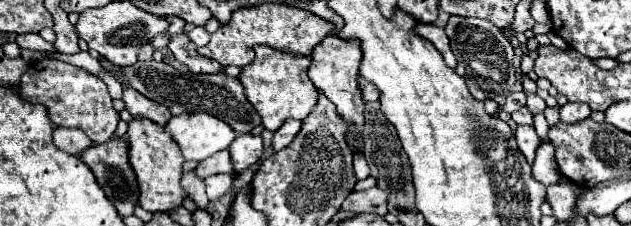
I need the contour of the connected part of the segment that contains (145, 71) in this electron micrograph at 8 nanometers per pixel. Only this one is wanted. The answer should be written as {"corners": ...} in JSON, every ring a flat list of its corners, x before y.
{"corners":[[148,60,148,62,136,62,132,66,124,66,122,74,118,78,122,86,130,86,142,96,164,104,172,114,184,114,184,112,208,112,226,124,230,124,238,134,252,132,256,126,262,124,258,112,254,106,246,100,244,88,238,78,232,78,224,72,218,74,182,74,174,70,170,64]]}

